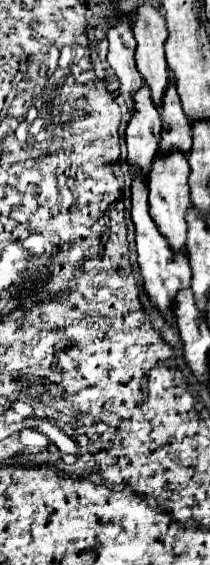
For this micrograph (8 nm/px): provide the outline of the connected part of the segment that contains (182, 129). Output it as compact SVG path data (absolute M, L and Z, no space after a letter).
M169 84L161 108L161 118L163 118L163 130L161 130L161 146L159 152L161 156L169 154L169 150L181 150L185 156L189 156L193 138L191 138L191 124L183 114L181 102L177 98L175 86Z

